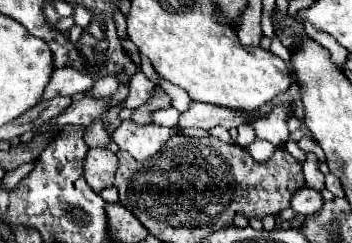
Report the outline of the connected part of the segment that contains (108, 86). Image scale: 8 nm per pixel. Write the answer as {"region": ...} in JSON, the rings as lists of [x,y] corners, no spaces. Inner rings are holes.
{"region":[[[105,76],[105,78],[99,78],[89,90],[87,94],[93,96],[93,98],[107,98],[111,94],[115,94],[115,90],[119,88],[119,82],[115,76]]]}

